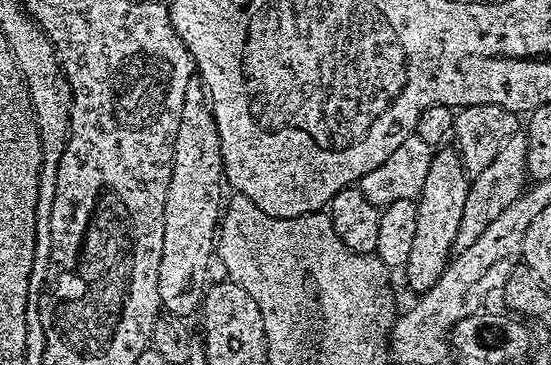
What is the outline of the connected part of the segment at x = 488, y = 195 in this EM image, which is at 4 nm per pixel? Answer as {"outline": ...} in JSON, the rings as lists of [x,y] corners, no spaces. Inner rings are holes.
{"outline":[[[520,131],[503,141],[495,155],[482,166],[480,173],[474,174],[467,186],[465,211],[461,215],[461,227],[457,227],[457,237],[453,244],[456,254],[465,251],[484,235],[486,227],[497,219],[503,211],[517,200],[525,189],[527,177],[527,134]]]}

